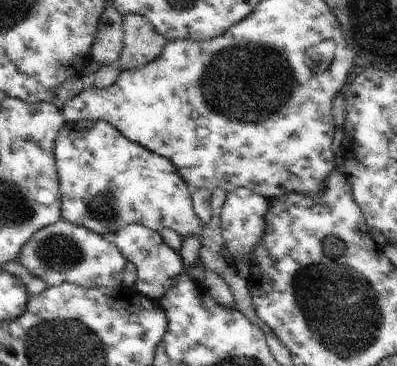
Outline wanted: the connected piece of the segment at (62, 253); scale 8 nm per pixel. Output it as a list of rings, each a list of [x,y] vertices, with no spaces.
[[[62,217],[34,233],[32,239],[22,247],[17,260],[30,271],[30,275],[48,283],[48,287],[71,283],[85,288],[109,287],[116,291],[125,288],[122,275],[127,259],[110,238],[70,223]]]

